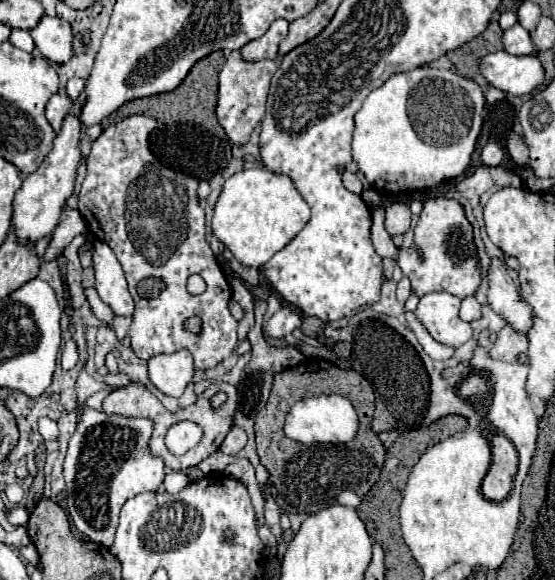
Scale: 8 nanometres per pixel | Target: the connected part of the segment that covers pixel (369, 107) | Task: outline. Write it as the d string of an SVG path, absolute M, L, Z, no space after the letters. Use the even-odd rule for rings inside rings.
M419 67L415 71L395 73L381 87L373 89L367 95L363 107L355 113L353 161L359 165L359 171L365 175L373 189L387 193L429 189L445 179L455 179L463 175L471 161L471 153L482 128L485 105L481 87L473 79L465 79L453 71ZM419 85L421 93L415 99L413 89Z

